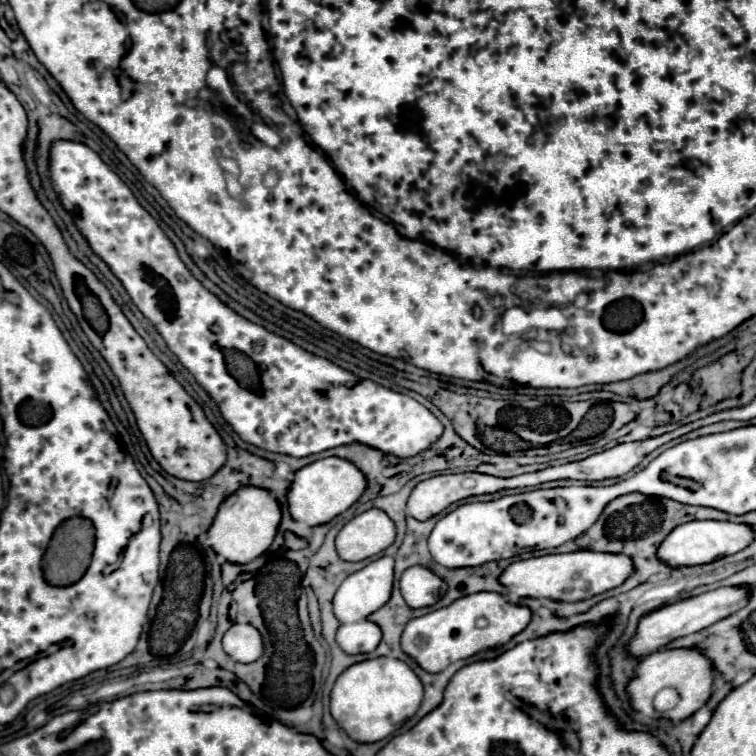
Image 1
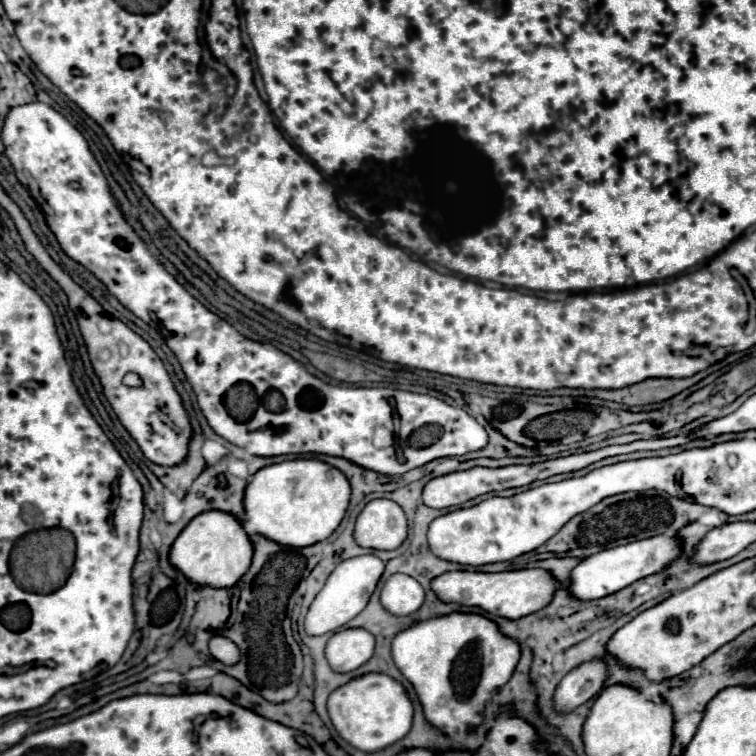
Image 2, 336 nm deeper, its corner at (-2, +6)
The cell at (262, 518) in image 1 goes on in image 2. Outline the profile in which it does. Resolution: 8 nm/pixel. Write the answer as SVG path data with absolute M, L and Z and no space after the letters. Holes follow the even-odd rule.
M210 510L192 518L170 546L170 564L180 570L188 582L210 588L232 588L250 568L250 538L242 524L230 514Z

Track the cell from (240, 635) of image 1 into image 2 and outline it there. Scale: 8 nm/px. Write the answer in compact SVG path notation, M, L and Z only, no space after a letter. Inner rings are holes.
M214 636L214 638L210 638L208 646L210 646L210 654L212 654L216 660L220 660L220 662L224 662L224 664L234 664L234 662L238 662L238 646L234 646L234 642L230 642L228 638L224 638L224 636Z

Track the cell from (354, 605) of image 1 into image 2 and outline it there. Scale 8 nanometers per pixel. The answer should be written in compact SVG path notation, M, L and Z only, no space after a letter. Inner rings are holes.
M372 554L348 558L346 562L340 562L334 568L334 572L330 574L330 578L326 580L324 588L314 598L312 606L308 608L308 614L304 620L306 634L308 636L322 636L326 632L336 632L346 622L350 622L354 616L358 616L366 608L366 602L370 600L382 572L384 572L384 562Z

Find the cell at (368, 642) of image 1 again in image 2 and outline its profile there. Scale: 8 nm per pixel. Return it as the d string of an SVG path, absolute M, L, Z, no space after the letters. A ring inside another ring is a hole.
M340 630L326 644L326 660L334 672L352 672L374 654L374 636L368 630Z

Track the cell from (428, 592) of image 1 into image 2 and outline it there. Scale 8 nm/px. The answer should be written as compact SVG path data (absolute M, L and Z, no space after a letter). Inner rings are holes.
M394 574L386 580L382 592L380 592L380 604L386 612L394 616L408 616L416 612L424 602L424 590L422 586L406 576L406 574Z

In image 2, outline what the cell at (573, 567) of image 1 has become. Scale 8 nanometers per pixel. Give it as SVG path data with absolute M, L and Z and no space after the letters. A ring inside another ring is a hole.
M512 570L512 572L446 572L432 580L432 590L442 602L456 602L460 606L476 606L490 614L498 614L508 620L524 618L532 612L542 610L546 602L550 602L550 594L554 594L556 582L550 582L550 574L544 570Z

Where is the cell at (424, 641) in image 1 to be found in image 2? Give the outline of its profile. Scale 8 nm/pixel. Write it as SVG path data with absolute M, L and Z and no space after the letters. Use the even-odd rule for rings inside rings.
M454 612L442 618L420 622L398 634L398 638L394 638L392 658L404 678L414 686L414 692L424 710L424 720L442 734L450 734L460 732L462 728L474 730L482 722L486 706L494 698L496 690L502 688L514 672L520 660L520 646L512 638L502 638L502 634L498 634L498 626L492 620L480 614Z

